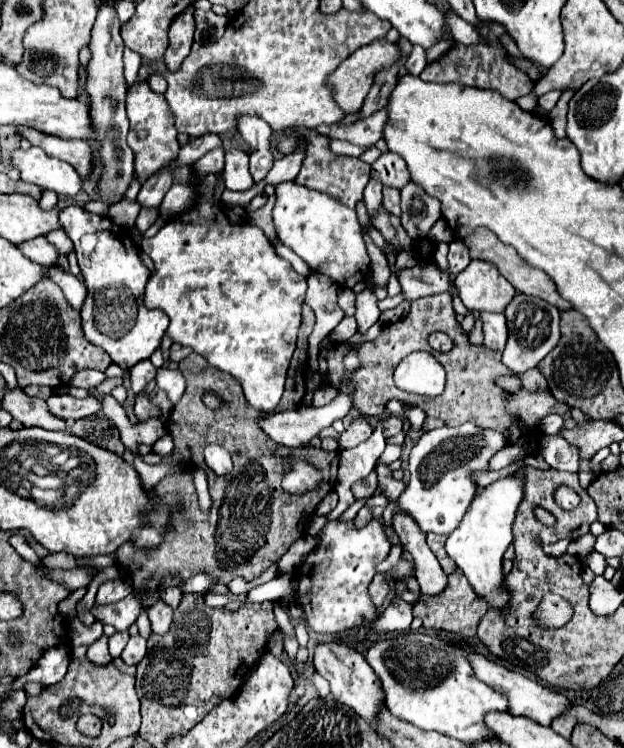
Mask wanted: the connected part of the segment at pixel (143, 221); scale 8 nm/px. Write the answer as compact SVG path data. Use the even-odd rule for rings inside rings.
M142 208L140 214L138 214L138 220L136 220L136 228L140 232L146 232L160 216L160 210L158 208Z

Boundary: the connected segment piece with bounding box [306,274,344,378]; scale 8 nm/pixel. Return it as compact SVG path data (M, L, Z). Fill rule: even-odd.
M310 274L308 276L306 304L316 314L316 326L314 326L314 332L310 336L310 346L308 346L306 378L310 378L312 368L318 368L318 346L320 346L320 342L344 318L342 308L336 304L336 290L338 288L336 288L334 280L330 280L330 278L322 276L322 274Z

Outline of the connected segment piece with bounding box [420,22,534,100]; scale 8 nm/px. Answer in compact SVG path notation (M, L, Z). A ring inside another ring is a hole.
M486 22L484 28L480 28L480 34L484 38L488 38L492 44L478 44L478 46L462 46L456 44L450 52L446 52L440 60L428 64L424 68L424 72L420 74L420 78L424 82L438 82L438 84L448 84L448 82L458 82L462 86L470 86L470 88L482 88L482 90L496 90L500 92L506 100L516 100L524 94L530 94L534 88L534 82L520 72L516 66L512 66L508 62L506 50L502 48L502 44L498 42L500 34L504 34L506 30L500 24L494 22Z

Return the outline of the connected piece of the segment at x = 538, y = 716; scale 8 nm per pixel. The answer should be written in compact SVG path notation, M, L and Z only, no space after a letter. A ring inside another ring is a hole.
M470 654L470 664L472 664L472 668L474 668L474 672L478 674L480 680L484 680L484 682L486 682L490 688L494 688L496 692L508 696L510 712L512 712L514 716L524 716L524 718L530 718L530 720L542 724L542 726L550 726L554 718L566 714L568 708L572 706L572 702L570 702L564 694L560 694L560 692L556 692L556 690L552 690L552 688L548 688L548 686L542 686L540 682L530 680L530 678L518 674L518 672L506 670L504 666L498 666L498 664L486 660L486 658L480 656L480 654Z

